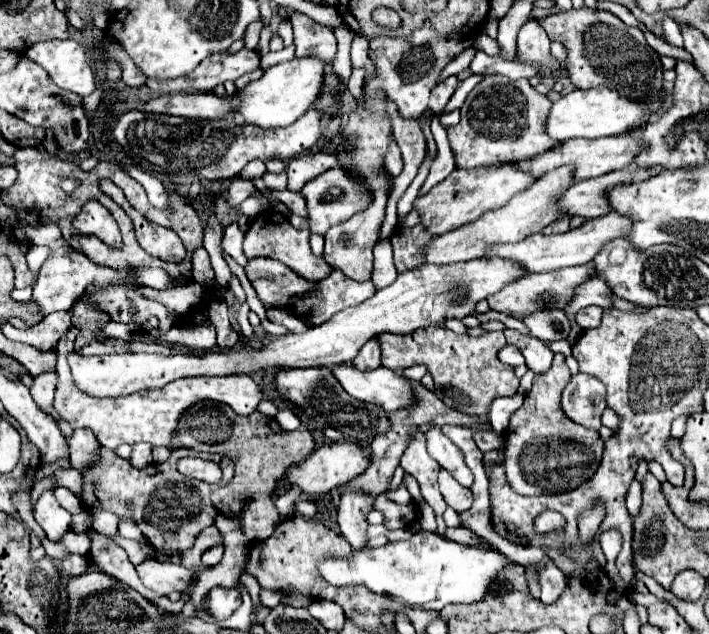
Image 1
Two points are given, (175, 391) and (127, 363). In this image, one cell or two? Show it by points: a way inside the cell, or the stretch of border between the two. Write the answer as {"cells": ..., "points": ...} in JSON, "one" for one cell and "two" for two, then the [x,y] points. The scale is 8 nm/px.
{"cells":"two","points":[[106,397],[127,396],[128,394],[138,392],[138,390],[163,388],[166,384],[180,378],[212,376]]}

